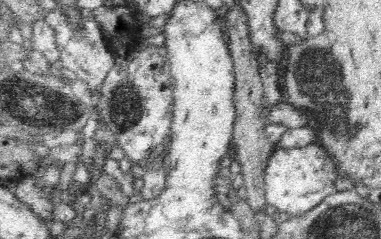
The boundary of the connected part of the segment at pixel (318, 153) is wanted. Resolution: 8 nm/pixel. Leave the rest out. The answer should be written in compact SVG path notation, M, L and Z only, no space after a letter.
M317 142L301 148L276 147L264 170L264 197L272 212L303 216L336 191L335 179L339 169L329 153Z

